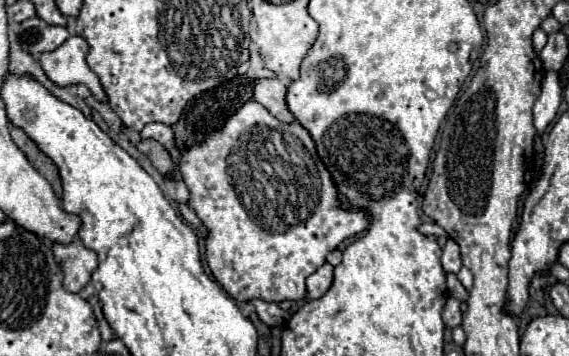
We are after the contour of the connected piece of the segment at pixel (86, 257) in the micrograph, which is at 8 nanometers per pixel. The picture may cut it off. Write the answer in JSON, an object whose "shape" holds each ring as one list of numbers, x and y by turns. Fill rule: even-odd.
{"shape":[[79,238,71,244,53,244,53,254,63,270,63,286,69,292,79,292,97,268,97,254,83,246]]}

